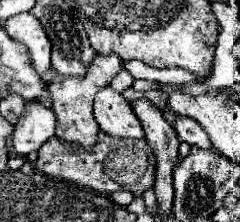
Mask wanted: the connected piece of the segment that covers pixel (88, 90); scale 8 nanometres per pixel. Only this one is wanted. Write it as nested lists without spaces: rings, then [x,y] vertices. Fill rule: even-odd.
[[[96,54],[84,76],[56,74],[48,82],[52,110],[56,114],[56,136],[58,138],[64,138],[66,142],[74,142],[74,144],[82,144],[82,146],[92,146],[96,142],[98,122],[94,120],[94,114],[92,114],[92,102],[94,102],[96,92],[102,86],[110,84],[110,80],[118,74],[120,68],[122,68],[122,60],[116,54]]]

